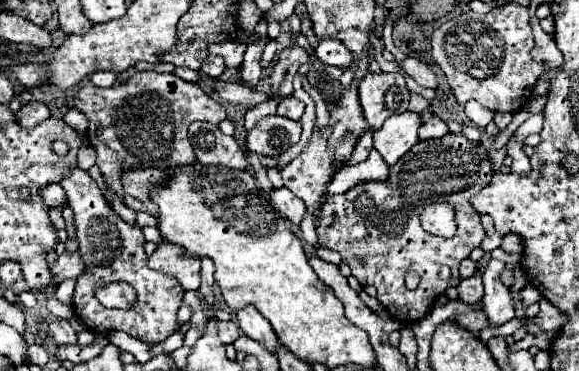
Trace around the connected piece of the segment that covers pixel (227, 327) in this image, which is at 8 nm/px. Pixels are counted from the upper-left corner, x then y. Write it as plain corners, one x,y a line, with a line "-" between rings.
218,321
218,333
220,333
220,339
224,345
234,343
242,335
240,327
236,327
234,321

